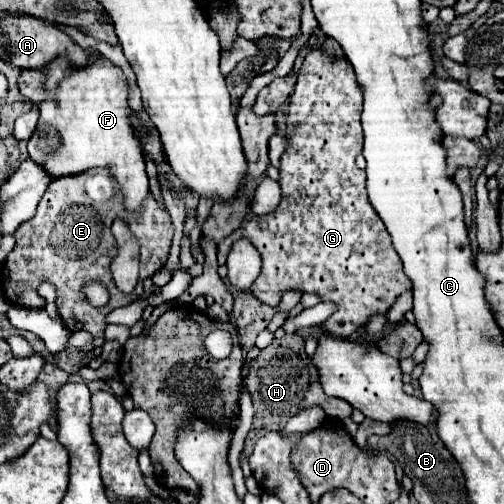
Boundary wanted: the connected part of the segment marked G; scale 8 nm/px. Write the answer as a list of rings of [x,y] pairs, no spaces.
[[[313,48],[299,70],[295,90],[289,98],[287,112],[287,148],[281,154],[281,190],[283,198],[275,212],[253,216],[245,224],[245,236],[253,242],[263,258],[263,270],[251,284],[251,292],[269,306],[279,306],[285,290],[297,288],[321,296],[325,302],[335,302],[339,310],[321,326],[333,336],[351,338],[357,328],[365,326],[373,314],[385,314],[395,298],[411,290],[411,282],[403,272],[401,258],[391,246],[389,232],[369,206],[365,194],[365,170],[355,166],[357,154],[363,150],[361,130],[363,94],[347,58],[335,58],[321,48]]]

